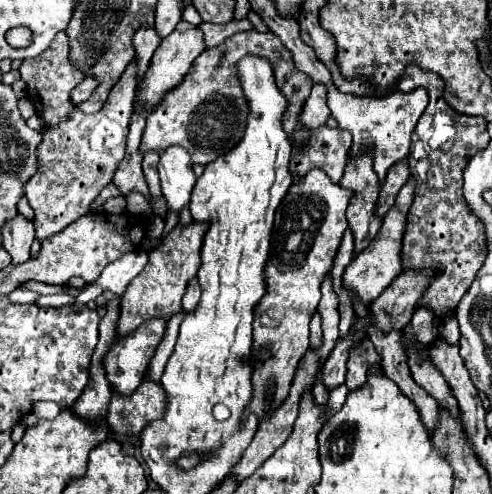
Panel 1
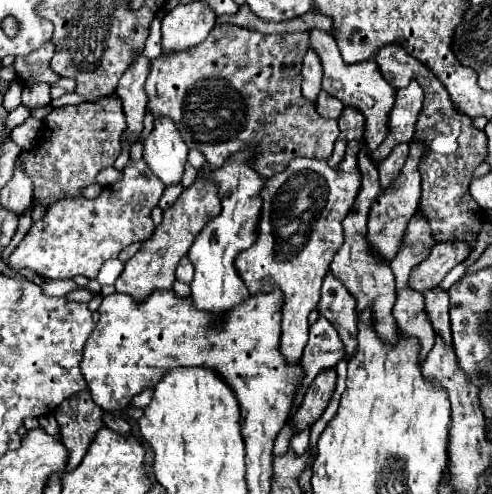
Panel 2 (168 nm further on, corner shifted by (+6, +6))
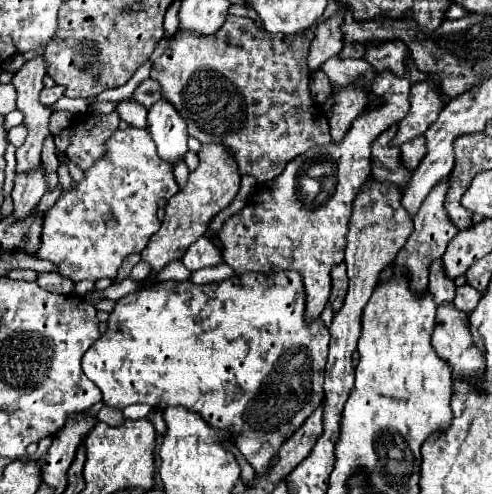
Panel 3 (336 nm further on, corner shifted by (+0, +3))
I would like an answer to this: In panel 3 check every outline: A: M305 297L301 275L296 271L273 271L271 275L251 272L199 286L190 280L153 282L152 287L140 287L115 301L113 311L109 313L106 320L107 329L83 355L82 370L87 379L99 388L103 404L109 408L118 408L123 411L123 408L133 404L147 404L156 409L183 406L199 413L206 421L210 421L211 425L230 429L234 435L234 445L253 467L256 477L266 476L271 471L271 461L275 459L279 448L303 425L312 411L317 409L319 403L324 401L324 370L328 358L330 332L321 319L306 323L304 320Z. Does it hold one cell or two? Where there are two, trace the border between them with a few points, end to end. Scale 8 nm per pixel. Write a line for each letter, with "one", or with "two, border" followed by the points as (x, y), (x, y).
A: one

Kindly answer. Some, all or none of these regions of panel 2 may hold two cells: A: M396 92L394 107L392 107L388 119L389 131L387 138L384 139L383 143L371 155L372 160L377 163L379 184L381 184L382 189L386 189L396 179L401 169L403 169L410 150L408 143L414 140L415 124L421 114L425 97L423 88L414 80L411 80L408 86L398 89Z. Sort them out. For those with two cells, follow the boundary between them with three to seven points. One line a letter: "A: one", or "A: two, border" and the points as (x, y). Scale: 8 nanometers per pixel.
A: two, border (407, 144), (400, 142), (386, 157), (377, 163)

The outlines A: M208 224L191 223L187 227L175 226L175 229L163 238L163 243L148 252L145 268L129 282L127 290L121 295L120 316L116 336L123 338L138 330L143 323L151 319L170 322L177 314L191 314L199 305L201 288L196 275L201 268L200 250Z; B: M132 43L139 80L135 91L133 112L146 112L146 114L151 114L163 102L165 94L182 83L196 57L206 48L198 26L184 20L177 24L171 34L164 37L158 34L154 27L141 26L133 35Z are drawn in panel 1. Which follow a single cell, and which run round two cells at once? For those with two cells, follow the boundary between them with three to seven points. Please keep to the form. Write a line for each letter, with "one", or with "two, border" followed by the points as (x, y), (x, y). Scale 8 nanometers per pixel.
A: two, border (195, 278), (187, 284), (181, 298), (183, 312)
B: two, border (163, 37), (151, 55), (146, 71), (139, 81)

